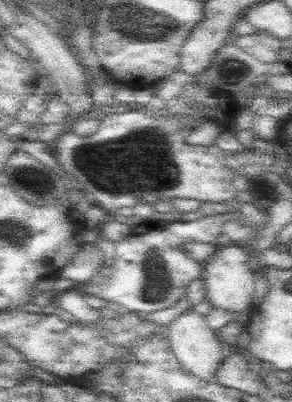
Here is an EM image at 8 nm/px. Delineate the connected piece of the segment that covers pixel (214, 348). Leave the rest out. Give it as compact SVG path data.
M190 307L184 313L176 317L168 325L170 346L186 370L190 371L198 379L212 381L216 378L216 369L224 360L224 354L220 348L220 336L217 331L212 330L207 318Z

